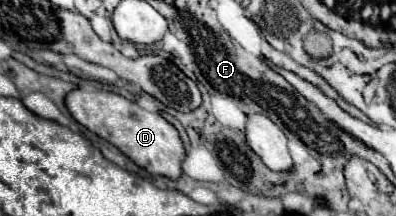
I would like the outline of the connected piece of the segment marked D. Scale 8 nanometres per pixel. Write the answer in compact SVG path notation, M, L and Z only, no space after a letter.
M80 87L72 89L66 95L66 107L78 123L82 123L108 143L116 145L124 155L128 155L136 165L144 167L148 173L164 175L170 179L178 179L182 175L184 145L178 137L178 131L162 115L140 109L134 101L118 93L88 91Z

